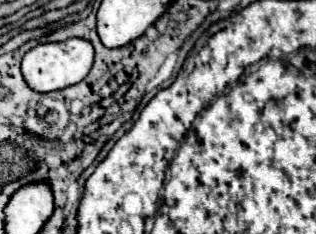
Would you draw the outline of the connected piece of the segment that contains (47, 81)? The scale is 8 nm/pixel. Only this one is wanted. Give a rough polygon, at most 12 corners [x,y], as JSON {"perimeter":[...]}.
{"perimeter":[[86,39],[40,43],[22,75],[40,93],[80,83],[94,63]]}

